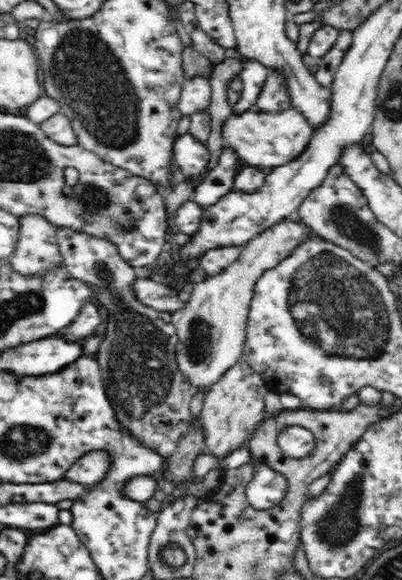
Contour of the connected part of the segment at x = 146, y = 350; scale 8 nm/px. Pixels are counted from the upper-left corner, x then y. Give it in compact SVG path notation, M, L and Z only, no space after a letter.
M57 228L58 249L61 251L62 263L72 277L95 287L98 301L108 311L108 331L104 343L100 345L97 362L101 367L106 396L110 404L114 403L114 411L118 411L118 419L130 427L132 436L138 435L146 447L154 447L154 452L169 458L177 451L177 445L191 427L189 413L190 402L195 395L189 380L182 375L177 364L178 336L171 322L171 314L148 307L136 298L132 290L137 277L134 268L119 254L119 249L104 238L84 234L82 231Z

